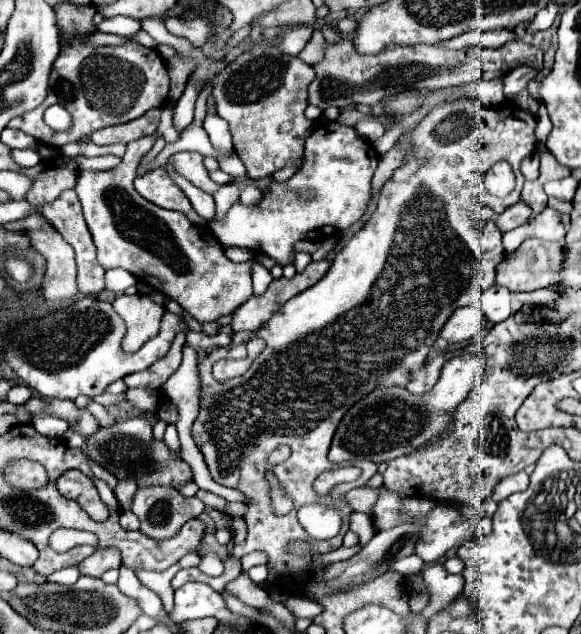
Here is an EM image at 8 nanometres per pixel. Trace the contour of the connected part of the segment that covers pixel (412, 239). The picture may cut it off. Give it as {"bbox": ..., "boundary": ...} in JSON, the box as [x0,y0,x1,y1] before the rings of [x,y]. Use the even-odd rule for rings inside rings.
{"bbox":[172,99,536,591],"boundary":[[[464,99],[464,101],[458,101],[458,103],[446,103],[446,105],[440,105],[440,107],[436,107],[434,111],[430,111],[430,113],[418,123],[418,127],[412,131],[412,135],[408,137],[406,143],[412,145],[412,151],[410,151],[406,163],[404,163],[400,169],[396,169],[394,175],[392,175],[392,179],[384,185],[382,195],[380,195],[380,199],[378,199],[378,209],[376,209],[376,213],[374,213],[374,215],[370,217],[370,221],[368,221],[350,241],[348,241],[348,245],[336,255],[336,259],[334,259],[330,271],[328,271],[314,287],[310,287],[310,289],[302,291],[300,295],[292,297],[290,301],[286,301],[286,303],[278,309],[278,313],[274,313],[274,315],[268,319],[268,323],[264,323],[256,333],[234,333],[230,347],[226,347],[226,349],[214,349],[210,355],[206,355],[206,357],[198,363],[198,373],[200,373],[200,383],[202,383],[202,387],[200,387],[200,403],[202,403],[202,407],[200,407],[200,413],[198,413],[194,425],[192,425],[192,437],[194,437],[194,443],[198,445],[200,453],[204,455],[204,461],[206,461],[206,465],[208,465],[208,469],[210,469],[212,479],[214,479],[216,483],[220,483],[220,485],[230,485],[230,487],[238,489],[238,491],[244,493],[244,497],[248,499],[248,503],[246,503],[246,513],[244,513],[244,521],[246,521],[246,525],[248,525],[248,535],[246,535],[246,541],[244,541],[244,543],[234,545],[234,551],[230,551],[230,555],[228,555],[226,561],[224,561],[224,573],[222,573],[220,577],[196,575],[196,569],[194,569],[194,571],[192,571],[192,569],[182,569],[182,571],[178,573],[178,579],[176,579],[176,577],[172,579],[172,587],[174,587],[174,589],[182,587],[182,585],[188,583],[188,581],[202,581],[202,583],[208,583],[214,591],[222,591],[224,585],[226,585],[228,581],[232,581],[232,579],[238,577],[238,561],[240,561],[240,557],[242,557],[244,553],[256,551],[256,549],[266,551],[266,555],[268,555],[268,569],[270,569],[270,571],[276,571],[280,577],[284,577],[284,567],[298,567],[296,571],[306,571],[306,573],[310,573],[310,577],[314,577],[314,575],[318,575],[318,573],[324,571],[324,567],[314,567],[310,557],[294,557],[294,555],[290,555],[290,553],[286,551],[286,545],[292,543],[292,541],[296,541],[296,539],[302,539],[302,541],[308,541],[316,553],[328,553],[328,551],[332,551],[332,549],[338,549],[338,547],[340,547],[340,539],[342,539],[344,533],[348,531],[348,525],[350,525],[350,519],[348,519],[348,517],[350,517],[350,513],[352,513],[352,509],[350,509],[350,505],[346,503],[344,495],[346,495],[350,489],[354,489],[354,487],[364,487],[366,481],[368,481],[372,475],[378,473],[378,465],[376,465],[376,463],[372,463],[372,461],[362,461],[362,467],[360,467],[360,469],[364,471],[362,477],[360,477],[358,481],[350,483],[348,487],[334,487],[326,497],[320,497],[320,495],[312,489],[312,483],[314,483],[314,479],[316,479],[320,473],[324,473],[324,471],[328,471],[328,469],[336,469],[336,465],[330,463],[326,455],[328,455],[330,439],[332,439],[332,435],[334,435],[334,431],[336,431],[336,427],[338,427],[342,415],[346,413],[346,407],[350,407],[350,403],[356,403],[362,395],[370,393],[376,385],[384,385],[384,387],[404,385],[404,383],[406,383],[406,373],[408,373],[410,369],[420,367],[420,365],[426,361],[426,355],[428,355],[430,347],[434,345],[434,341],[438,339],[440,329],[444,327],[446,319],[448,319],[458,307],[464,307],[464,305],[470,305],[470,303],[478,301],[480,293],[486,291],[486,289],[490,289],[490,287],[494,285],[496,265],[498,265],[498,263],[504,259],[504,255],[506,255],[506,249],[504,249],[504,243],[502,243],[502,231],[498,229],[498,225],[496,225],[494,221],[488,223],[486,227],[478,227],[478,225],[472,225],[470,219],[468,219],[468,205],[470,205],[470,201],[474,201],[476,197],[482,197],[482,195],[484,195],[484,189],[482,189],[482,175],[484,175],[496,161],[500,161],[500,159],[506,159],[508,163],[512,163],[512,169],[514,169],[514,173],[516,173],[516,189],[508,195],[508,199],[492,199],[492,197],[486,197],[486,201],[490,203],[490,207],[492,207],[496,213],[502,213],[506,207],[510,207],[510,205],[514,205],[514,203],[520,201],[520,191],[522,191],[522,183],[524,183],[524,175],[520,173],[520,163],[522,163],[524,157],[532,155],[534,149],[536,149],[536,137],[534,137],[536,119],[534,119],[534,115],[528,113],[528,111],[524,111],[524,109],[512,109],[508,117],[502,117],[500,111],[502,111],[502,109],[484,107],[482,103],[472,101],[472,99]],[[254,335],[256,335],[256,337],[262,337],[262,339],[266,341],[266,349],[254,359],[252,367],[250,367],[242,377],[238,377],[238,379],[228,379],[228,381],[224,381],[224,383],[218,383],[218,381],[212,377],[212,365],[218,361],[218,357],[220,357],[218,353],[220,353],[220,351],[230,351],[232,347],[242,347],[242,345],[244,345],[250,337],[254,337]],[[282,443],[284,443],[284,445],[290,445],[292,455],[290,455],[284,463],[276,465],[272,471],[274,471],[274,475],[278,477],[278,481],[282,483],[282,489],[284,489],[286,497],[292,499],[294,509],[292,509],[288,515],[284,515],[284,517],[276,517],[276,515],[272,513],[272,509],[270,509],[270,503],[268,503],[268,489],[266,489],[264,471],[266,471],[266,455],[268,455],[272,449],[276,449],[278,445],[282,445]],[[312,501],[314,501],[314,503],[336,505],[336,507],[342,511],[344,525],[342,525],[340,533],[336,535],[336,539],[328,539],[328,541],[310,539],[310,535],[308,535],[308,533],[304,531],[304,527],[298,523],[296,511],[298,511],[304,503],[312,503]]]}

